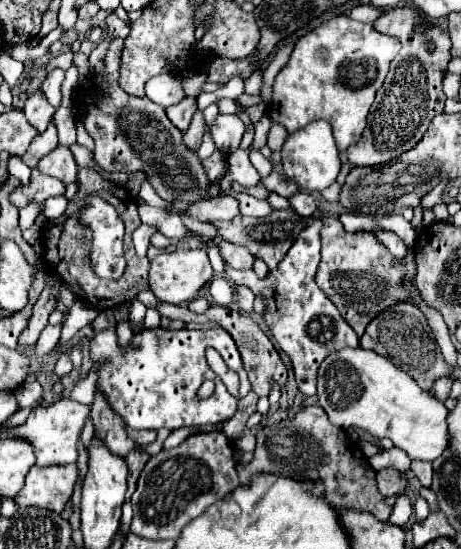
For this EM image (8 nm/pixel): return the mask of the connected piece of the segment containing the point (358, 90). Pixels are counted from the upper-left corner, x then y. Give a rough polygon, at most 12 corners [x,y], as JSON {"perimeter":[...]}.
{"perimeter":[[348,16],[296,42],[272,108],[360,140],[398,38]]}

